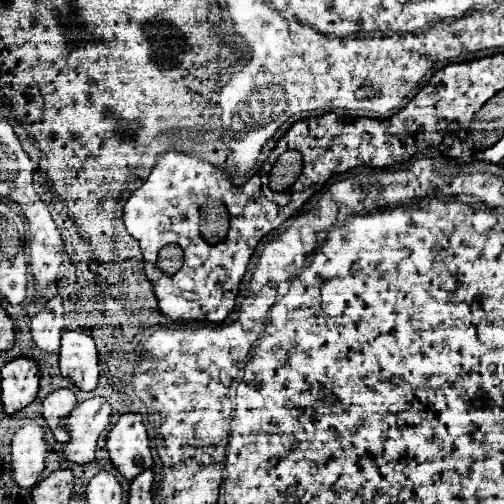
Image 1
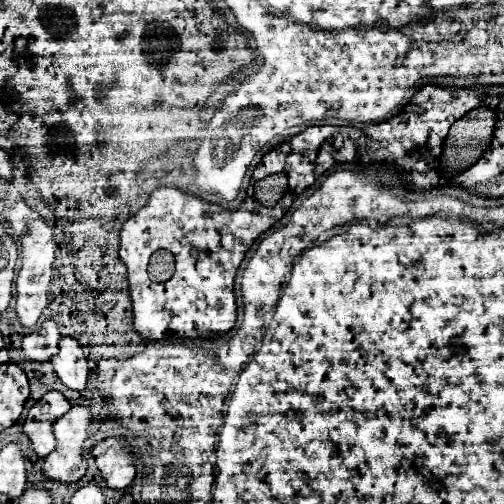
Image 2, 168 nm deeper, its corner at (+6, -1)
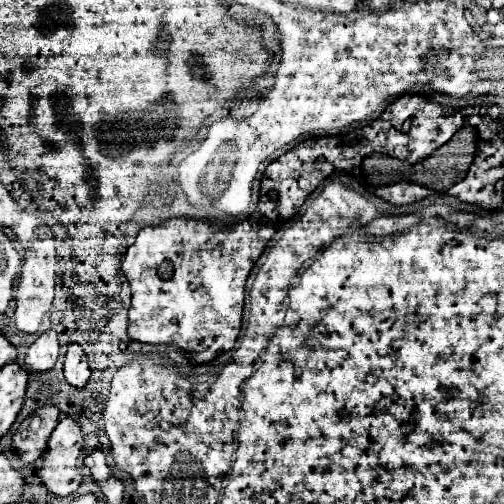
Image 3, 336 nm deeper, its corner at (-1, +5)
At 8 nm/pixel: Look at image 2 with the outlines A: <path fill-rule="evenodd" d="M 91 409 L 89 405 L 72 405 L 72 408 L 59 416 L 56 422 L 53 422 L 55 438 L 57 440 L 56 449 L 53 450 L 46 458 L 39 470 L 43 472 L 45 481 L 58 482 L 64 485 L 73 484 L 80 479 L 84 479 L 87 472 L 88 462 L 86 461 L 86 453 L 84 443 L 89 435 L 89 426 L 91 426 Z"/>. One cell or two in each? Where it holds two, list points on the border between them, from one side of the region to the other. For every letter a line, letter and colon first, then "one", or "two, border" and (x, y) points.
A: one

